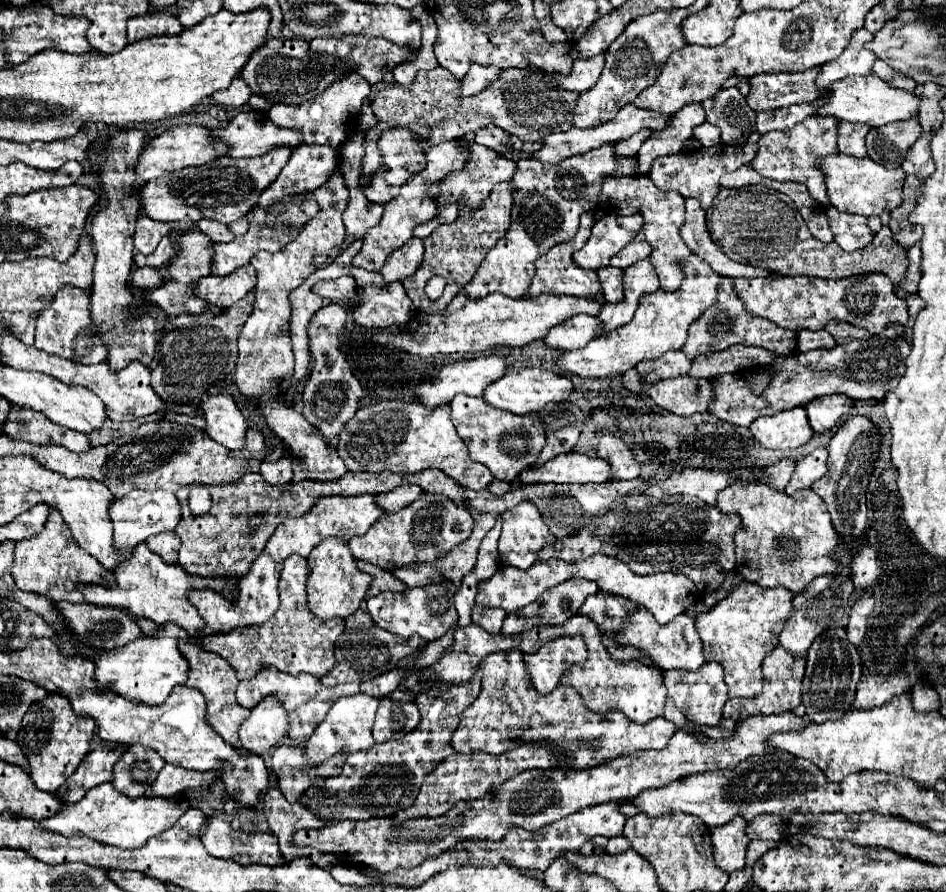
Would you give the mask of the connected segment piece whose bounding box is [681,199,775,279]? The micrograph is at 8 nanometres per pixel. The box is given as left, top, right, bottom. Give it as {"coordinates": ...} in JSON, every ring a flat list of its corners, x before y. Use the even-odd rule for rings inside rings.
{"coordinates":[[685,199,685,205,687,205,687,213,685,213,685,225,681,227,681,237,695,255,705,259,715,269,715,273,723,277,733,277,733,279,735,277,773,277,775,275,775,273,769,273,767,269,743,265,743,263,729,259,711,239,707,225,705,225,705,211,701,209,699,201]]}

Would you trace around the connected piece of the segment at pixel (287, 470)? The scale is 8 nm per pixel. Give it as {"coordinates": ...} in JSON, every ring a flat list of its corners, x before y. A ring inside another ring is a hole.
{"coordinates":[[283,457,281,461,277,463,267,463,263,461,261,463,263,469,267,469,267,483,269,485,285,485,285,483,291,483,291,477,293,477,293,471,291,471,291,457]]}

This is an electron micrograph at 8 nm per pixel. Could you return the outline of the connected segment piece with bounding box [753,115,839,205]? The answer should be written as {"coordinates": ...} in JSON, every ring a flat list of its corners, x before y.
{"coordinates":[[809,117,797,127,783,129,783,131,769,131,759,139,759,153,753,159,753,169,769,179,777,181,799,181,809,187,809,195,821,203,829,205,825,193,825,177,817,169,815,161,821,155,837,153,837,125,839,121,833,117]]}

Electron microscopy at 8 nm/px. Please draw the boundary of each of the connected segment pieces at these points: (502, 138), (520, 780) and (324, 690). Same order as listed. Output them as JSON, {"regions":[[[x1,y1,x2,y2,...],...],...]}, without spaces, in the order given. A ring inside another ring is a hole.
{"regions":[[[489,125,485,129,479,129,475,133,473,141,479,143,479,145,485,145,489,149,493,149,499,155,505,155,505,153,511,153,513,151,513,145,509,145,509,135,503,129,497,129,495,125]],[[781,713,781,715,757,715,757,717,747,717,745,721,737,723,737,733,731,739,721,739,721,741,713,741,707,739,705,743,697,741,693,735,677,731,669,745,663,751,641,751,637,755,629,755,629,757,617,757,613,761,607,761,599,767,591,767,591,769,583,769,583,771,573,771,573,769,535,769,535,771,525,771,515,775,513,779,509,779,505,785,499,785,497,789,489,791,485,797,475,799,475,801,459,801,453,809,449,809,445,815,435,817,435,819,413,819,413,821,403,821,403,823,393,823,391,817,373,817,369,821,341,821,337,825,325,827,321,831,317,829,301,829,297,833,293,833,291,843,297,847,317,847,319,851,333,851,333,847,347,847,349,845,349,857,355,859,357,863,377,869,381,873,391,873,393,869,399,867,417,867,421,865,421,861,425,861,427,857,437,857,439,853,445,853,449,849,455,849,455,845,459,841,465,839,487,839,487,841,501,841,501,837,505,837,505,833,513,827,523,827,527,831,537,831,561,817,567,817,571,813,577,813,579,809,591,807,591,805,601,805,601,803,609,803,609,801,627,801,627,799,635,799,641,791,645,789,659,789,665,787,673,781,679,781,681,777,689,777,693,773,705,773,705,771,717,771,717,769,733,769,733,765,737,765,739,761,745,761,751,755,765,755,771,753,773,749,769,749,767,739,773,733,785,733,785,731,801,731,805,725,809,725,809,717,797,717,793,713]],[[273,667,261,669,261,673,257,673,253,679,241,681,237,687,237,701,247,709,253,709,265,697,275,697,277,701,283,703,287,717,289,717,287,719,289,721,287,737,297,741,297,743,307,741,311,737,311,733,317,729,317,725,325,719,331,705,337,701,335,689,321,685,321,681,317,677,303,675,303,673,301,675,289,675,289,673,281,673,279,669,273,669]]]}

